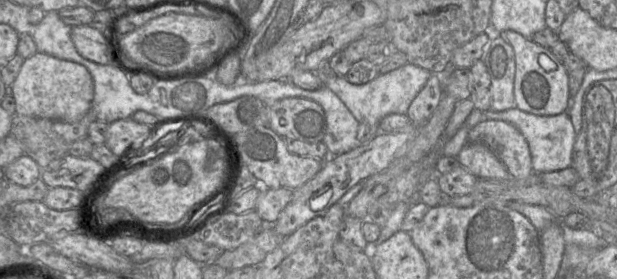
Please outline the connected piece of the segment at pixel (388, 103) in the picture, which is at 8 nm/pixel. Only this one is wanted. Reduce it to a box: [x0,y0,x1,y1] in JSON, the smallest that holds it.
[324,63,433,126]

